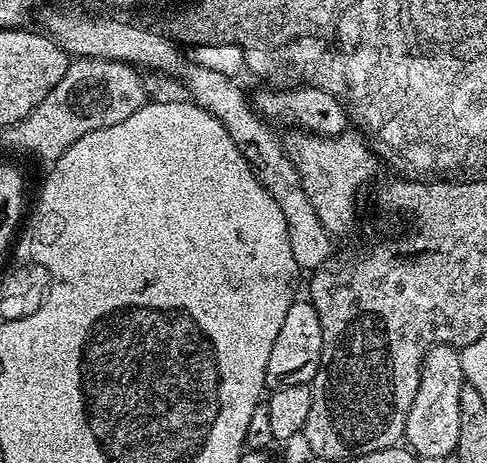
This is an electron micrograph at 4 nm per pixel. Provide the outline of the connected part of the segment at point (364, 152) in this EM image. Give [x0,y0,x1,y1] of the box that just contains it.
[284,131,380,235]

